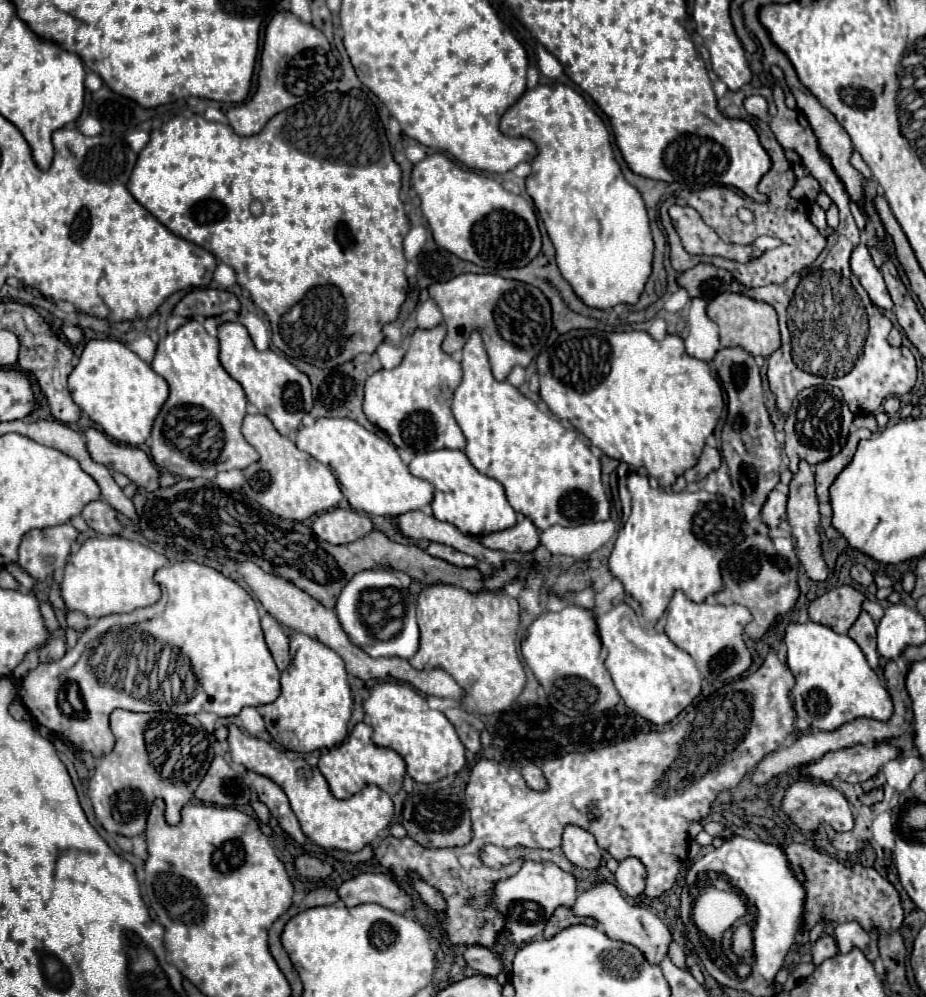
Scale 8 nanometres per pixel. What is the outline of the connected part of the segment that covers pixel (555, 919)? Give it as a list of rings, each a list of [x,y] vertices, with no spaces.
[[[559,907],[559,909],[551,915],[551,919],[549,919],[549,923],[547,923],[545,931],[543,931],[543,937],[545,937],[545,939],[553,939],[559,931],[563,931],[563,929],[567,929],[567,927],[571,927],[571,925],[577,925],[577,923],[585,923],[585,925],[593,925],[593,927],[597,925],[595,919],[575,917],[571,909]]]

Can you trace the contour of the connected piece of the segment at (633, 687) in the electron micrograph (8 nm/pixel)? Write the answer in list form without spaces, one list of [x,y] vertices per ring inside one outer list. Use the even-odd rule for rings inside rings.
[[[619,603],[611,611],[601,613],[597,617],[597,627],[602,645],[609,651],[605,667],[609,669],[615,687],[625,705],[643,719],[665,725],[701,693],[701,673],[697,671],[693,657],[679,649],[665,633],[643,631],[635,611],[627,603]]]

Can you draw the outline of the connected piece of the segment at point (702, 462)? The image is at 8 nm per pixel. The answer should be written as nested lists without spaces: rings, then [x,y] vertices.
[[[707,445],[705,451],[703,451],[703,455],[701,455],[701,459],[699,459],[699,463],[695,465],[697,477],[699,477],[699,479],[707,477],[707,475],[709,475],[711,471],[715,471],[719,465],[721,465],[721,455],[719,455],[719,451]]]

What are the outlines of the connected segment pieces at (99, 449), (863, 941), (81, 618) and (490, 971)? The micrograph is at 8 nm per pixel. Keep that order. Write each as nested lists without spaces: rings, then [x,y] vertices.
[[[87,429],[85,441],[93,461],[127,475],[133,483],[137,483],[139,487],[145,487],[145,491],[155,491],[159,487],[161,473],[153,465],[149,455],[139,447],[119,445],[97,429]]]
[[[847,921],[847,923],[839,923],[833,931],[835,935],[835,941],[837,941],[837,947],[841,953],[847,953],[851,951],[853,947],[859,947],[867,957],[869,961],[875,961],[879,957],[879,951],[877,951],[877,941],[873,941],[869,937],[869,933],[857,923],[857,921]]]
[[[69,611],[69,613],[67,613],[67,627],[75,629],[77,633],[83,633],[83,631],[89,627],[89,619],[87,619],[83,613]]]
[[[471,945],[465,949],[463,953],[467,965],[471,969],[475,969],[477,973],[481,975],[487,975],[487,977],[497,977],[499,973],[505,971],[503,967],[503,959],[497,951],[489,949],[489,947],[481,947],[481,945]]]

